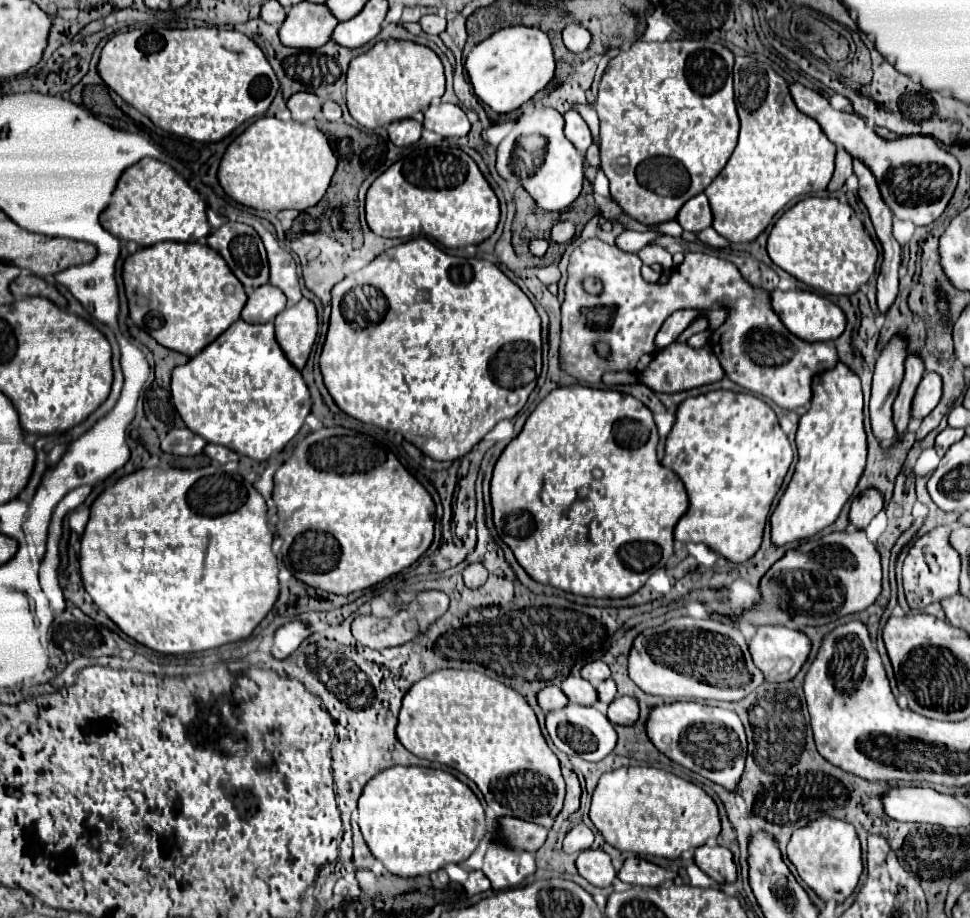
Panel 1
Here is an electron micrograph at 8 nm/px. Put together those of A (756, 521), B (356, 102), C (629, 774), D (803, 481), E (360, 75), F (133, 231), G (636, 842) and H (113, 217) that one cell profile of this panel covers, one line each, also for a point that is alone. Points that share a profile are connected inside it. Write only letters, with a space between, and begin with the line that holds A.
A
B E
C G
D
F H

